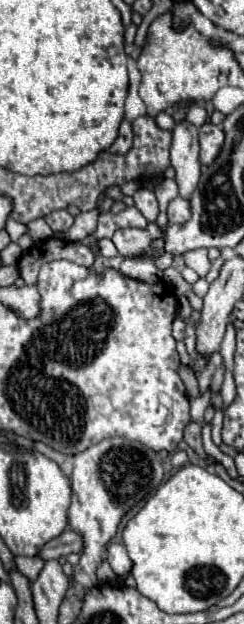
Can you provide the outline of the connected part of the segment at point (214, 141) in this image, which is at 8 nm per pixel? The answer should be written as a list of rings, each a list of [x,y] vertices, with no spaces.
[[[211,122],[199,128],[199,144],[201,144],[201,162],[211,164],[223,146],[223,128]]]

